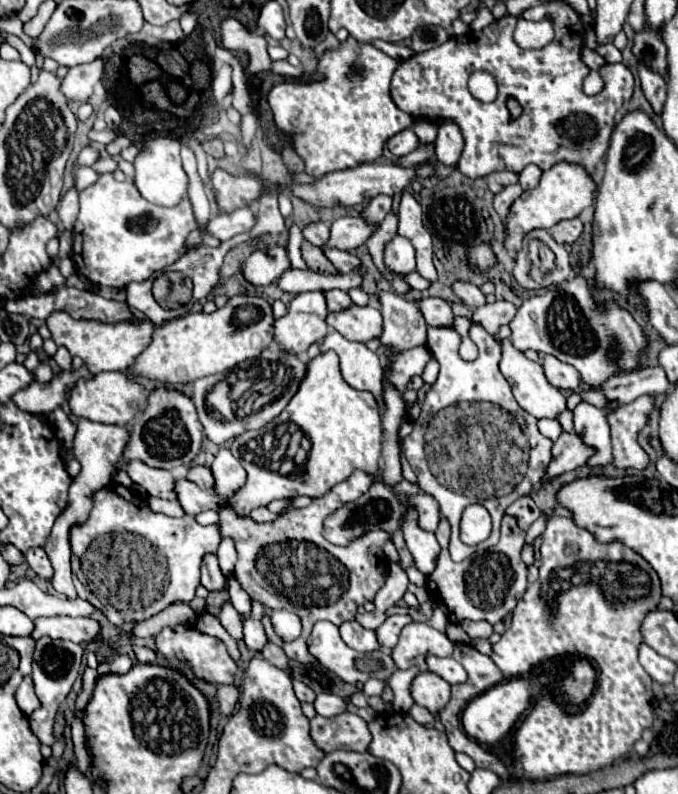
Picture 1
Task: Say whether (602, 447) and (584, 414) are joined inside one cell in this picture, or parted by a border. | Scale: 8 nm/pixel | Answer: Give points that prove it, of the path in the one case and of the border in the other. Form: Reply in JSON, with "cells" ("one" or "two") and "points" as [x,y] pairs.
{"cells":"one","points":[[593,432]]}

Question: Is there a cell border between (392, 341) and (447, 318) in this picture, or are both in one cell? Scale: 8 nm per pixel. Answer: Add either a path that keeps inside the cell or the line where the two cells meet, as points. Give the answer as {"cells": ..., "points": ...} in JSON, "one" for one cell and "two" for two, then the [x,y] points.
{"cells":"two","points":[[417,302],[419,309],[422,311],[423,317],[426,319],[426,322],[430,326]]}

